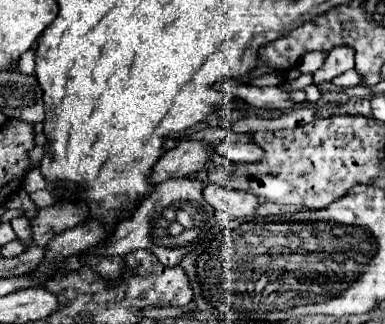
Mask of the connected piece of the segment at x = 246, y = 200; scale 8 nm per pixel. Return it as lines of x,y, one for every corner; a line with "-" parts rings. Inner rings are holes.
206,185
202,191
208,205
216,211
232,213
235,219
254,215
258,209
258,199
250,193
240,193
234,189
226,189
222,185

